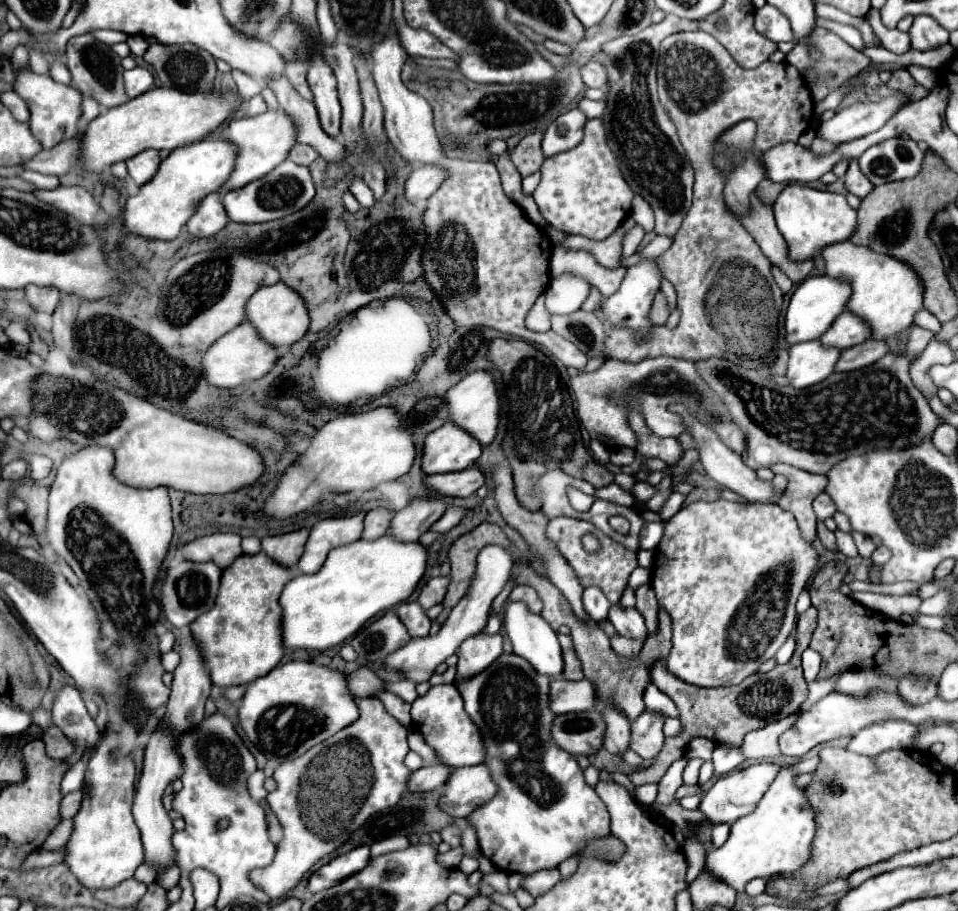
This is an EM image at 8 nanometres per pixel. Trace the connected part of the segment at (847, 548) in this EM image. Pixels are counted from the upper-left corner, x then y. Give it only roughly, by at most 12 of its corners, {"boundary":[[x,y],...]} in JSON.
{"boundary":[[837,529],[837,547],[845,557],[857,557],[855,541]]}

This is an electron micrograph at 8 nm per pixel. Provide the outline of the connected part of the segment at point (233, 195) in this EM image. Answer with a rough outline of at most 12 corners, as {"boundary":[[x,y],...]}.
{"boundary":[[281,163],[225,193],[235,223],[283,219],[315,197],[309,169]]}

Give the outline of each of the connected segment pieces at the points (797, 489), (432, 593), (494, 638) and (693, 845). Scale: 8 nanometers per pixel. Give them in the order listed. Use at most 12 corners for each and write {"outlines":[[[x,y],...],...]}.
{"outlines":[[[777,463],[789,479],[779,507],[791,511],[813,541],[817,521],[811,503],[827,477]],[[449,575],[429,579],[419,603],[427,611],[445,599]],[[479,633],[457,651],[455,683],[479,675],[501,653],[501,635]],[[695,837],[685,839],[689,861],[687,883],[695,881],[705,867],[705,847]]]}

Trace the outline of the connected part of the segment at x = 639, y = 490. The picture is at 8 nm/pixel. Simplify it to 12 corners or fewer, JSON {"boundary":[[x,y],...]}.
{"boundary":[[637,481],[633,495],[641,495],[641,501],[649,501],[655,495],[655,487],[645,481]]}

